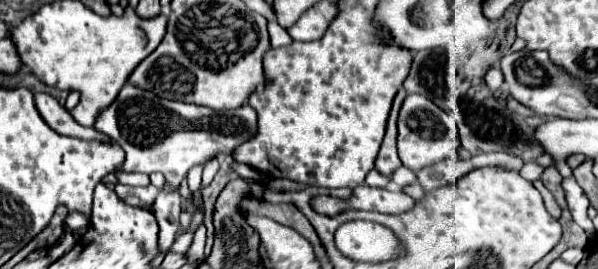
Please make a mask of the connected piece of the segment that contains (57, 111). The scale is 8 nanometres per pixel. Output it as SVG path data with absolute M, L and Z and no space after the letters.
M35 94L35 104L37 110L41 112L43 120L59 134L71 136L71 138L83 138L83 140L97 140L97 142L111 142L105 134L99 134L95 128L85 128L73 120L69 110L65 110L51 94Z

